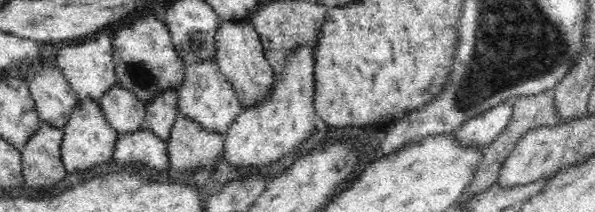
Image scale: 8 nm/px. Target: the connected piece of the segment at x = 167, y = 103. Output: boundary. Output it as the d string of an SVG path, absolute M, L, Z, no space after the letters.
M166 89L145 102L146 122L154 135L167 142L178 114L178 97L174 89Z

